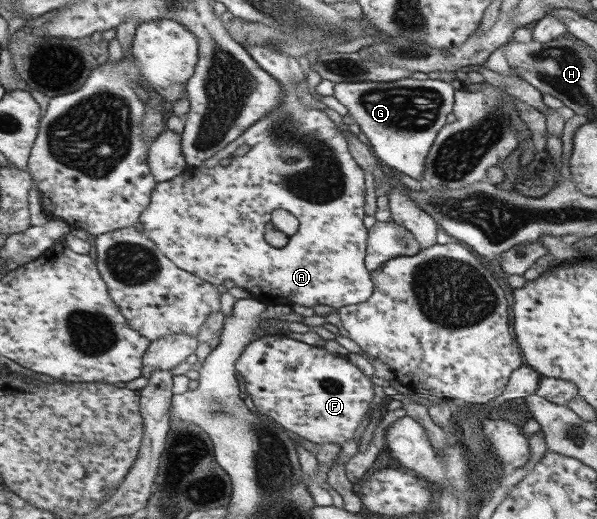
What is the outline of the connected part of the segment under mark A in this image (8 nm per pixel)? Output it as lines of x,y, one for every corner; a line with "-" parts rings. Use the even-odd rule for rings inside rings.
248,44
246,47
262,68
276,76
281,86
286,88
286,95
282,96
277,108
266,114
262,123
250,127
238,143
229,143
201,167
192,167
188,174
159,183
153,194
153,205
141,219
144,231
181,268
219,286
228,279
234,281
236,286
243,287
264,303
299,303
304,307
330,305
336,310
364,303
372,297
374,283
371,271
365,266
368,229
362,223
366,203
363,169
352,159
348,143
336,129
336,123
330,117
318,117
318,113
324,115
324,110
300,109
302,103
294,83
304,83
307,73
302,70
298,58
273,47
249,47
-
242,145
249,145
250,151
244,156
234,156
234,151
-
196,177
200,179
198,189
194,189
194,195
186,195
190,179
194,185
-
274,209
286,209
300,221
300,231
288,239
286,247
280,249
270,247
264,241
264,227

